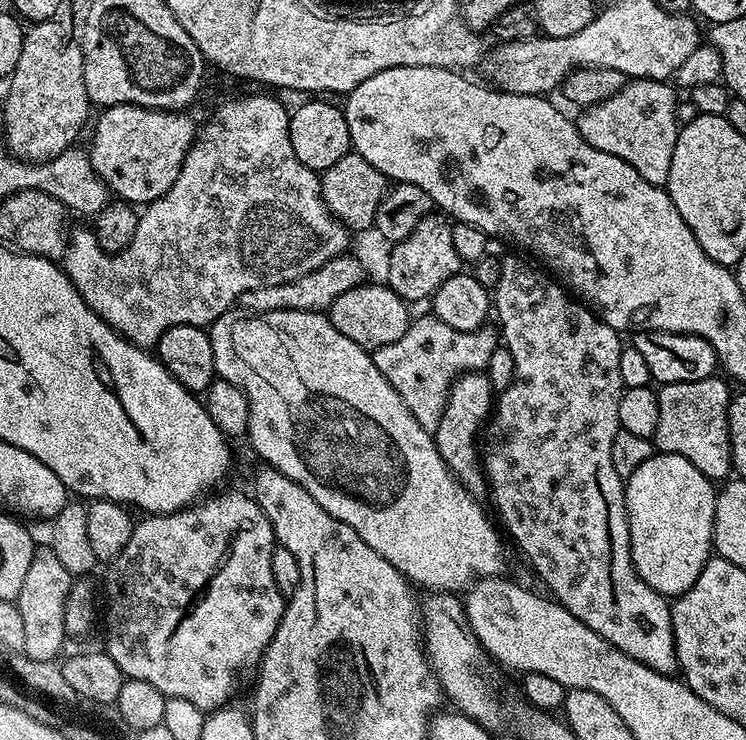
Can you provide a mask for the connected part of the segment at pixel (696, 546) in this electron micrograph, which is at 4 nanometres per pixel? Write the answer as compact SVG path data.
M657 451L650 458L646 458L646 462L642 462L642 466L638 466L638 470L634 470L634 474L630 474L626 477L624 486L624 505L628 511L628 529L630 530L632 564L636 568L636 573L642 578L642 582L649 584L659 596L675 598L682 595L686 590L690 590L690 586L694 586L694 582L698 582L698 574L702 574L704 563L710 559L714 552L712 531L714 530L714 506L716 505L716 494L717 489L714 487L713 481L708 480L706 474L702 474L702 470L698 470L698 466L694 466L694 462L690 462L678 454L670 454L669 452Z

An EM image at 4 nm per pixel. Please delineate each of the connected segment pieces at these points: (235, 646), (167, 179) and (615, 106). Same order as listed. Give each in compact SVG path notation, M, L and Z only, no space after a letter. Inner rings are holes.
M224 492L221 496L217 494L209 495L207 498L201 499L199 502L187 507L180 509L179 512L165 512L163 514L148 514L143 517L144 521L137 523L133 527L132 533L130 534L130 542L126 542L126 546L122 546L120 553L113 558L112 561L107 565L108 573L104 576L104 596L102 592L102 604L108 609L103 609L102 612L102 624L104 620L104 632L108 635L108 645L106 645L106 651L110 658L114 658L114 662L120 669L123 670L125 677L130 680L141 680L142 682L150 682L150 686L154 686L165 698L173 696L174 698L186 698L186 702L194 702L194 706L203 708L205 710L215 710L223 705L227 700L228 695L232 692L232 675L235 674L239 668L252 668L255 669L259 665L260 659L264 656L266 646L274 638L274 630L278 630L278 622L282 618L284 613L284 606L286 603L285 593L280 593L281 585L274 578L274 570L272 569L272 550L277 547L276 536L272 532L270 522L266 518L266 514L260 509L259 504L256 503L255 499L251 495L248 496L244 492Z
M115 104L99 114L87 154L109 193L133 206L147 206L162 198L182 170L186 154L197 138L198 124L184 110L162 112L137 104Z
M633 79L631 82L625 83L624 88L618 90L618 94L597 104L589 104L581 111L584 113L581 114L580 120L578 119L580 133L590 146L594 146L606 154L614 154L614 158L622 158L622 162L634 166L634 170L638 170L638 174L642 174L642 178L646 178L646 182L661 186L667 185L670 178L670 158L674 158L678 131L676 95L678 95L677 89L671 83L663 80Z

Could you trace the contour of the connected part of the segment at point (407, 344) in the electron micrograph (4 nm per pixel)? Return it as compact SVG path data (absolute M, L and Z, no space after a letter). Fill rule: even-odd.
M434 314L420 316L409 323L406 334L390 346L382 346L372 352L372 361L378 370L398 390L402 402L418 418L418 426L435 433L448 407L450 389L458 374L467 374L487 369L490 354L498 346L498 332L495 327L485 326L473 332L459 332L454 326L446 326Z

